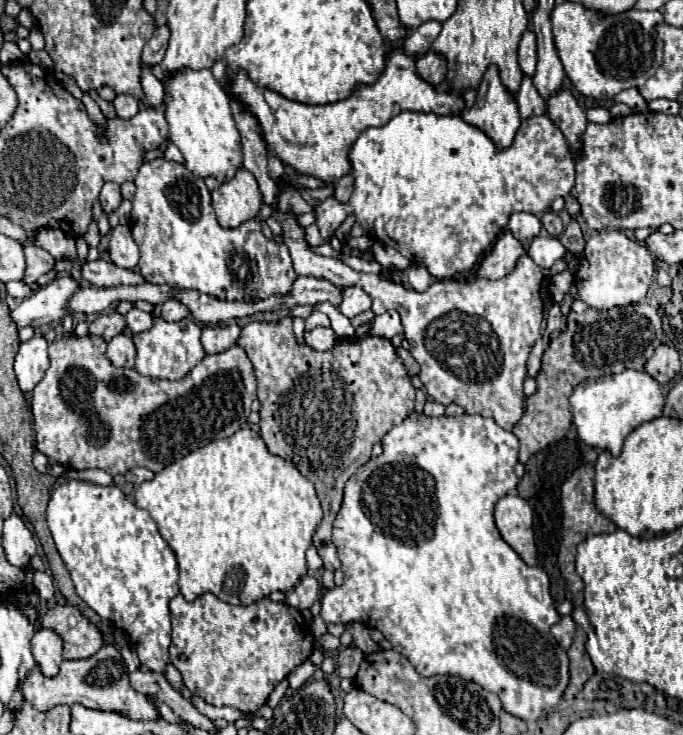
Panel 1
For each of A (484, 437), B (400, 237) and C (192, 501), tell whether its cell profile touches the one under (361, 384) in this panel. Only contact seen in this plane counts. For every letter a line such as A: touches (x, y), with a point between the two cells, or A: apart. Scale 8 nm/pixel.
A: touches (338, 512)
B: apart
C: touches (300, 473)

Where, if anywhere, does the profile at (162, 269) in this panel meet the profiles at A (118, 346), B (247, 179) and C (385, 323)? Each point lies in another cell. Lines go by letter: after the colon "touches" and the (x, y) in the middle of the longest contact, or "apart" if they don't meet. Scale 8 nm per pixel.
A: apart
B: touches (218, 221)
C: apart

